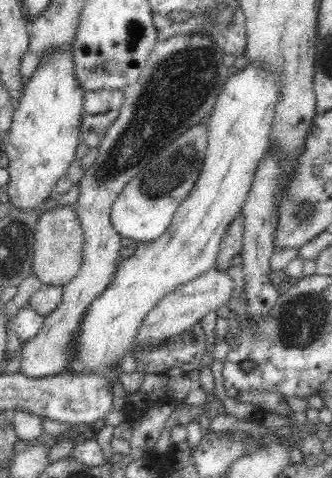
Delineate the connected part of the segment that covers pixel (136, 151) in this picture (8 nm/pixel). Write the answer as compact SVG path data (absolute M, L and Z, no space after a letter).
M193 31L192 33L173 35L162 41L158 40L151 51L146 67L142 70L142 75L133 84L121 90L124 99L118 108L117 118L113 124L106 128L104 137L96 146L97 159L93 166L83 172L83 178L79 182L81 191L74 210L84 231L85 244L81 266L74 278L64 284L62 302L59 307L44 317L43 326L33 338L22 342L21 373L32 377L44 377L66 372L71 367L75 370L75 364L70 360L72 353L70 350L74 345L74 336L79 321L85 316L85 312L87 312L89 304L95 300L95 296L103 293L103 290L111 282L117 268L116 258L120 256L122 237L117 233L111 221L113 204L117 201L123 188L126 188L127 184L130 184L131 180L134 180L149 165L149 161L154 160L171 140L175 140L175 136L179 136L189 126L197 124L201 118L205 118L214 109L219 93L229 78L229 67L225 65L223 56L225 56L225 51L219 48L219 43L215 43L215 39L211 39L211 35L207 35L205 31L197 31L196 33Z

